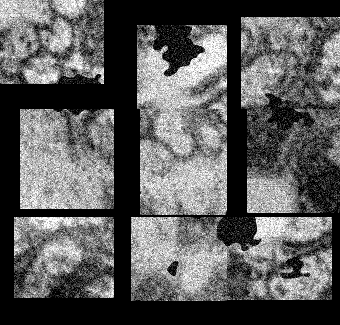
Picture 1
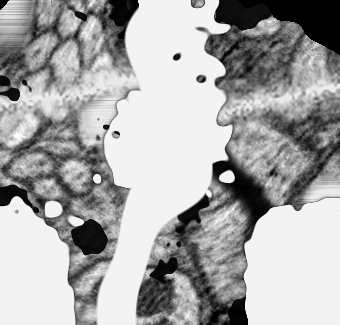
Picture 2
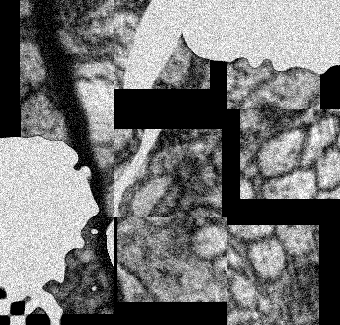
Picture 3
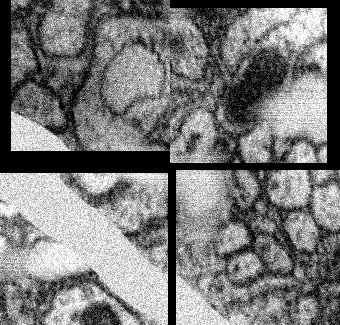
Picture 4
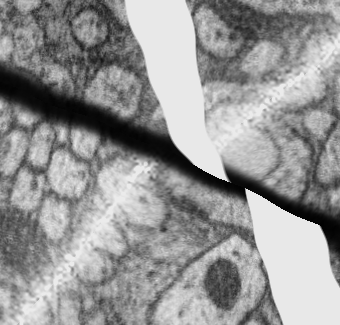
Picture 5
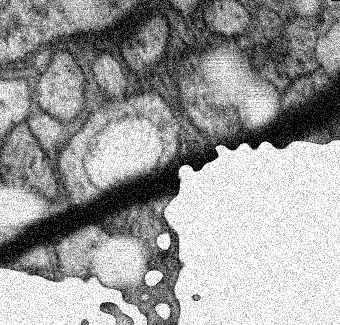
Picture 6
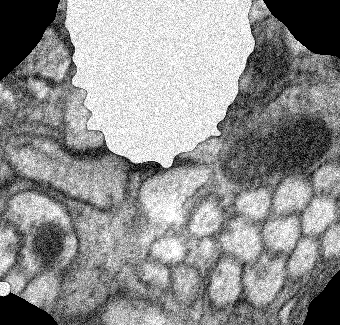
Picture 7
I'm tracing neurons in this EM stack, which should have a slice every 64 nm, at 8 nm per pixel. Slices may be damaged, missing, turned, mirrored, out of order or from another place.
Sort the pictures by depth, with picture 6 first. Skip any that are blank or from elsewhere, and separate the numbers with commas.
6, 5, 3, 4, 2, 7, 1

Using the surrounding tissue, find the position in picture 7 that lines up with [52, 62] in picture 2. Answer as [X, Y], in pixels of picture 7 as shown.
[284, 253]

